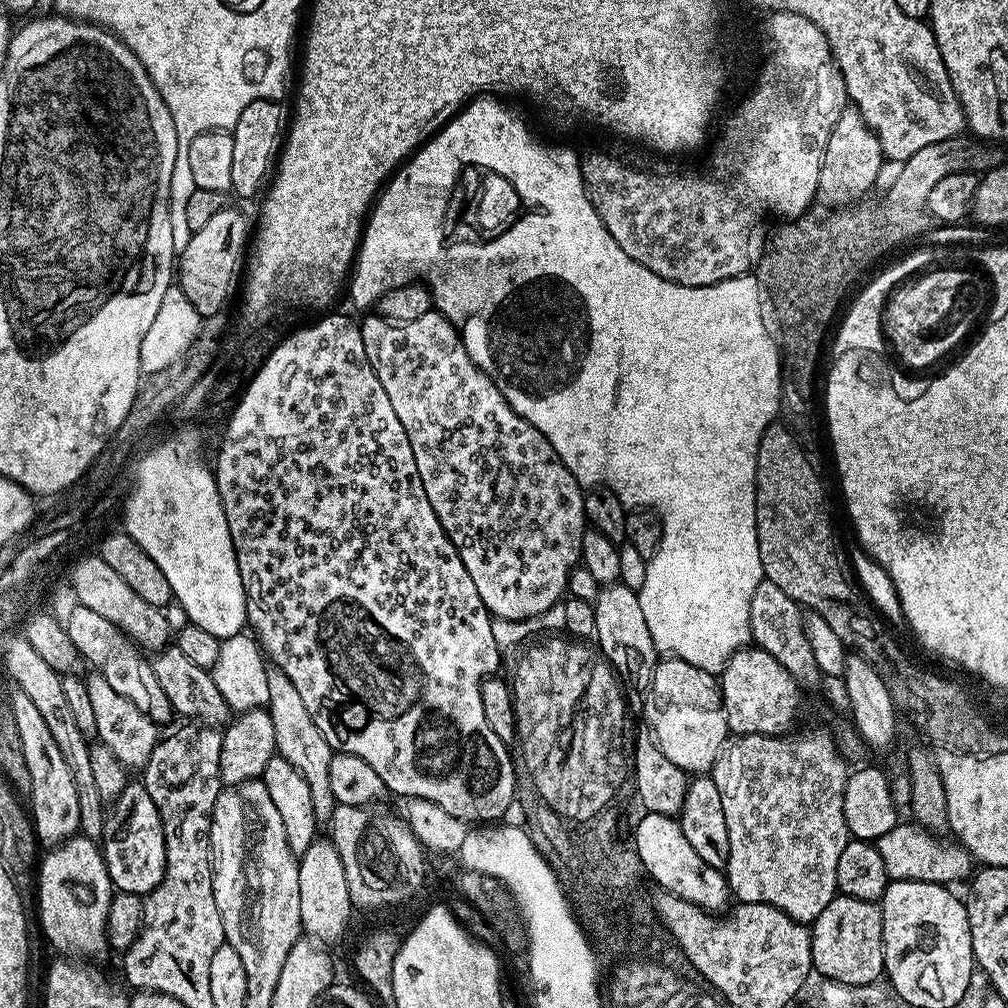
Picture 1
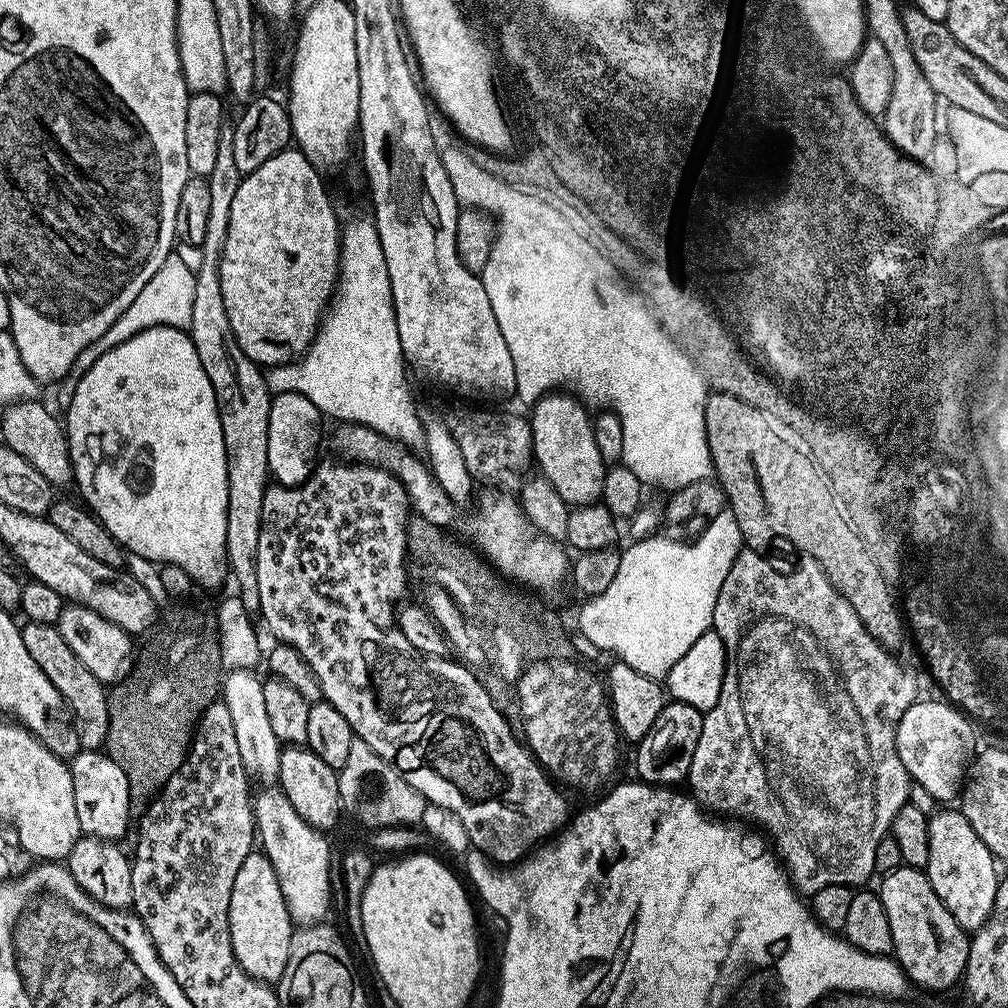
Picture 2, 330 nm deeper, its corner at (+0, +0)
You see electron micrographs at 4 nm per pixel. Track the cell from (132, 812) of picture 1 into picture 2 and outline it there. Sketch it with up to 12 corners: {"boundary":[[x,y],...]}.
{"boundary":[[107,751],[70,762],[80,831],[123,841],[130,786]]}

